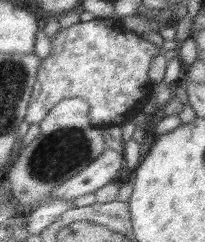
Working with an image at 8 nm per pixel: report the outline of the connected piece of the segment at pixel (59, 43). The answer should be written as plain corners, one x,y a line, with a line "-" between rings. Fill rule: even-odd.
112,17
109,18
95,18
91,22
79,22
75,24
72,28
63,28
59,35
53,39
53,50
51,54
43,60
43,66
41,71
39,71
39,80
37,81
37,86
35,87
35,98
33,98
30,114
28,115
27,121
32,125
34,124
42,124
45,121
45,118
49,116
49,114
63,101
67,98
83,98
87,100
92,107
92,121
93,124
97,126
110,128
112,125
122,125
126,122
133,120
137,116
140,116
145,109
145,106
150,102
153,94
153,80
149,78
151,76
151,68
153,68
153,62
155,62
155,58
159,56
162,52
162,47
157,46
155,42
151,42
151,40
147,40
147,38
143,38
139,33
135,31
129,31
123,24
122,20
115,19

